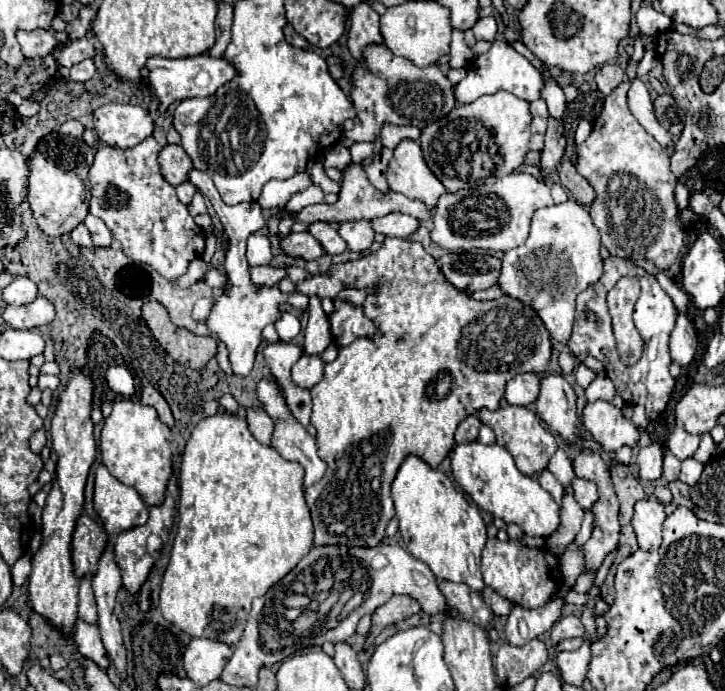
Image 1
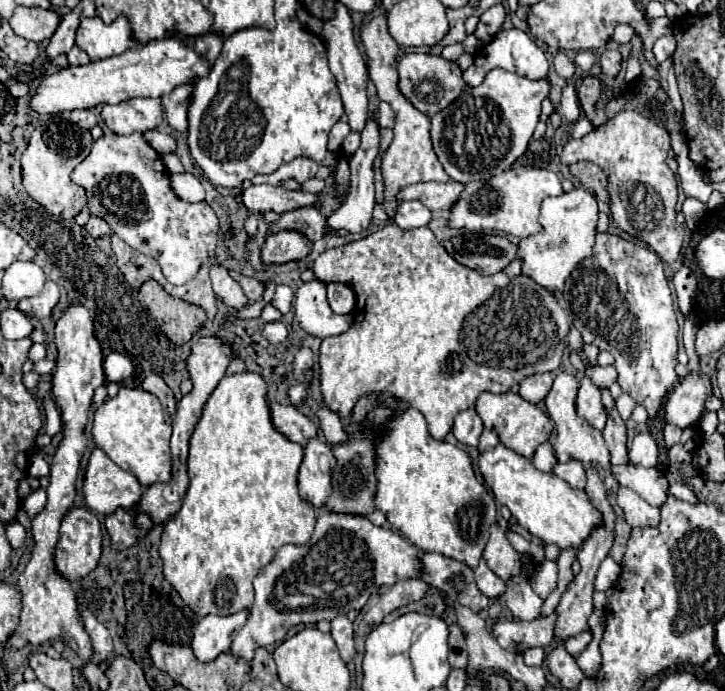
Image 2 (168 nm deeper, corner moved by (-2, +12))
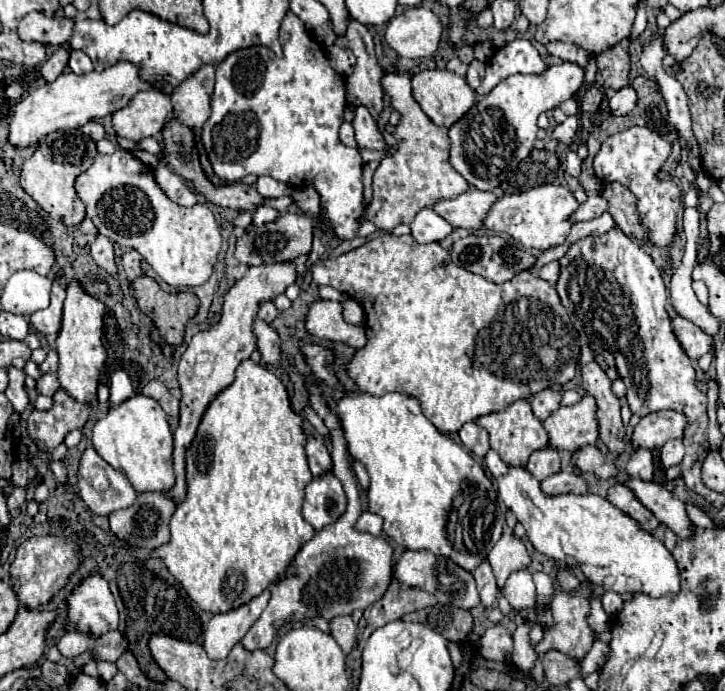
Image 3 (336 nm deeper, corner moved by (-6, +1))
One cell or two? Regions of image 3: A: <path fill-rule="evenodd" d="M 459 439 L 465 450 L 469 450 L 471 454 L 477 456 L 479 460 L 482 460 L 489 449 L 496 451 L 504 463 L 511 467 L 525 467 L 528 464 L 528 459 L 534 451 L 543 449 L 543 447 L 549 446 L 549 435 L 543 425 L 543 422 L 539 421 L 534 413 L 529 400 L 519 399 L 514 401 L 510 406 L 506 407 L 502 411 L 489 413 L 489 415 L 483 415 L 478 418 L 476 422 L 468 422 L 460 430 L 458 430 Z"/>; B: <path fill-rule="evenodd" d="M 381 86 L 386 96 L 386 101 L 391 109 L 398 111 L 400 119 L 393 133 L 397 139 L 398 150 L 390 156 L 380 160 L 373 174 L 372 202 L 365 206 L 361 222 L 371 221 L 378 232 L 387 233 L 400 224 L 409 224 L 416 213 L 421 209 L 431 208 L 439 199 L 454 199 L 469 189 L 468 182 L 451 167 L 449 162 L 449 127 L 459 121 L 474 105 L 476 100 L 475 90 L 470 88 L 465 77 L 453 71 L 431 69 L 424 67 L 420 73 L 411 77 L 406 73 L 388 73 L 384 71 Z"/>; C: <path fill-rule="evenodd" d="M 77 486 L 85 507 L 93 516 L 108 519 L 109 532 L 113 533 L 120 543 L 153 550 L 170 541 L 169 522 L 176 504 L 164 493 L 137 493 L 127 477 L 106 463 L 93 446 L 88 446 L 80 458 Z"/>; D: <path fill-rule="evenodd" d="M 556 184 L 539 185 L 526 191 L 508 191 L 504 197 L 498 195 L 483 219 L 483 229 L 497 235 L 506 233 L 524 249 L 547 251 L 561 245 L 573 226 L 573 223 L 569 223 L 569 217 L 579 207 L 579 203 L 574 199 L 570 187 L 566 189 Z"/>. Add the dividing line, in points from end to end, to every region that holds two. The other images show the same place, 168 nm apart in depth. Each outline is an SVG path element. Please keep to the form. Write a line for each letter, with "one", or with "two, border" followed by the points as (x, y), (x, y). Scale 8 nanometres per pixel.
A: two, border (474, 422), (487, 432), (488, 443), (491, 448)
B: two, border (411, 77), (411, 95), (415, 102), (435, 124), (448, 128)
C: two, border (139, 494), (132, 504), (114, 510), (107, 518)
D: one

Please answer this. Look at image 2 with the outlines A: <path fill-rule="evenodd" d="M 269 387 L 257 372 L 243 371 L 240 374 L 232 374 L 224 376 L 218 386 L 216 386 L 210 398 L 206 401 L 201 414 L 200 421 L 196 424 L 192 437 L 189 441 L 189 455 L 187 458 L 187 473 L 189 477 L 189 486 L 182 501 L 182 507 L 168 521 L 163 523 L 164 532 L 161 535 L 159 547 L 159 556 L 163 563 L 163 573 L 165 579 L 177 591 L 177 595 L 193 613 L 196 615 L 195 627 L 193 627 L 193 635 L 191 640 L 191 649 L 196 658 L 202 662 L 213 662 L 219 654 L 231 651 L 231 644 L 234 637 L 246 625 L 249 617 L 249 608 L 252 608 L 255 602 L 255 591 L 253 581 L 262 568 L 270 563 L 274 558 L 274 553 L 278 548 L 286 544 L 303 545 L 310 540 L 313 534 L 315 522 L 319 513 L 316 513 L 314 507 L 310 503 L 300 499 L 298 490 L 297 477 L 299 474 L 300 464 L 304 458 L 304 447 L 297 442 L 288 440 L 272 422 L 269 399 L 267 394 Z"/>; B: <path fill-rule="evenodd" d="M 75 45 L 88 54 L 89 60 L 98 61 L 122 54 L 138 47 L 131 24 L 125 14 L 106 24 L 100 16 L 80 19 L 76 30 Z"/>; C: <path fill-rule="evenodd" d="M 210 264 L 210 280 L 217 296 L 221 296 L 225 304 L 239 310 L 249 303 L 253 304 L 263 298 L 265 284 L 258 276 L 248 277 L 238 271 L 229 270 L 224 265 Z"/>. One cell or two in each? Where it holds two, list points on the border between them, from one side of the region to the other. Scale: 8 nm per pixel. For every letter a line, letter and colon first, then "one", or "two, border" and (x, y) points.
A: two, border (248, 609), (242, 608), (228, 615), (209, 613), (197, 618)
B: one
C: two, border (229, 270), (227, 273), (240, 285), (243, 294), (249, 302)

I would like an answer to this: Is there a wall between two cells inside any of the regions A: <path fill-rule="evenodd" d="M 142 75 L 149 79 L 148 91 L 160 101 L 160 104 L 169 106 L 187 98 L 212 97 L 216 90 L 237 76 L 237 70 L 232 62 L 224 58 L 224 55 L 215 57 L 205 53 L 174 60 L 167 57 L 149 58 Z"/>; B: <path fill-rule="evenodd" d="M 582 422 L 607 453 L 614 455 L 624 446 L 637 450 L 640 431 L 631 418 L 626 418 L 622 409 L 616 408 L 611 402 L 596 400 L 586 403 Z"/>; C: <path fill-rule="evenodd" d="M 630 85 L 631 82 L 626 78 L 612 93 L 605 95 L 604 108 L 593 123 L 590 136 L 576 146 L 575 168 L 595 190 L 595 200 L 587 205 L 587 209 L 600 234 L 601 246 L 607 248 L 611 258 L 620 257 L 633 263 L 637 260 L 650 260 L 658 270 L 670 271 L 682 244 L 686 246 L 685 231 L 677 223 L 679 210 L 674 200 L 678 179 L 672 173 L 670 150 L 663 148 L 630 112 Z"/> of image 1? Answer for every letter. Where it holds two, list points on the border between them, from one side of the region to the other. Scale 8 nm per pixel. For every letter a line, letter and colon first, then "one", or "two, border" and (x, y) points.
A: one
B: one
C: one

